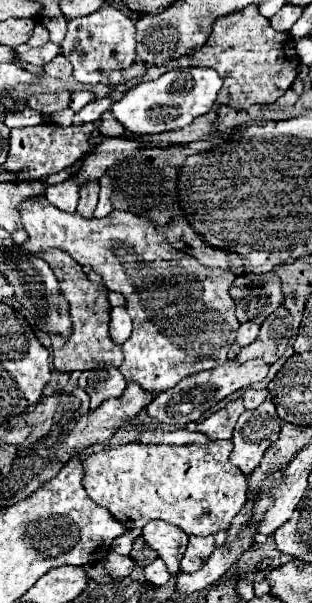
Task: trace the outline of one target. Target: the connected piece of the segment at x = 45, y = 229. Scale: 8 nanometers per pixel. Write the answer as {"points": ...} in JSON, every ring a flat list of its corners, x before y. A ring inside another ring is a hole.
{"points":[[34,196,24,200,20,206,22,226,28,232,28,239,22,248,30,254,36,254,44,248,64,248,78,264,92,266,104,278,104,286,108,290,120,292,126,298,126,310,132,316,134,332,128,342,122,346,124,362,120,366,122,376,130,382,138,382,148,392,164,392,178,384,180,378,216,368,228,360,230,346,236,340,238,318,234,314,234,300,230,296,230,286,236,274,220,268,204,268,196,258,172,250,172,246,160,236,148,220,132,214,114,210,106,218,84,220,80,214,68,214,52,206,44,196]]}

